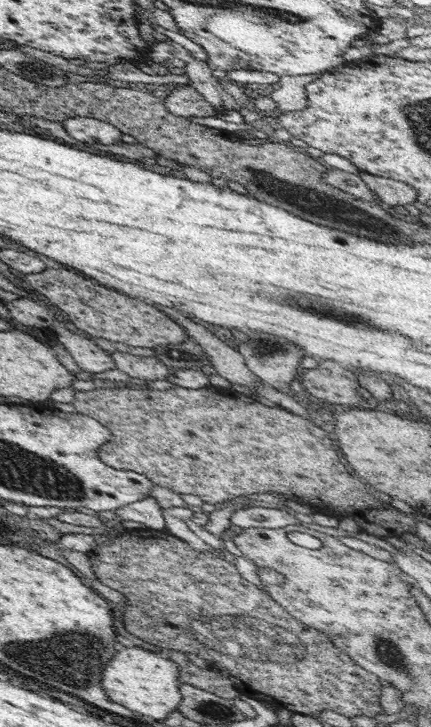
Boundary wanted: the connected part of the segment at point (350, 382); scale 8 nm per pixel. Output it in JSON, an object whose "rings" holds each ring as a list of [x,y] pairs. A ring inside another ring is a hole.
{"rings":[[[319,361],[318,368],[306,369],[302,376],[306,390],[328,404],[356,405],[363,401],[357,393],[361,388],[357,376],[348,367],[335,361]]]}

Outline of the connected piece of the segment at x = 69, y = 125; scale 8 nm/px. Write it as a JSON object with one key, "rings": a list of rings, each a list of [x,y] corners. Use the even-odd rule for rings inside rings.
{"rings":[[[94,116],[72,117],[60,123],[66,133],[80,142],[118,144],[122,138],[120,129]]]}

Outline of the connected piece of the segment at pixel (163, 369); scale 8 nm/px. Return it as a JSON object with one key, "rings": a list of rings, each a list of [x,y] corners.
{"rings":[[[122,352],[110,353],[116,368],[126,372],[131,378],[141,378],[149,382],[150,380],[164,380],[173,372],[168,365],[162,364],[155,357],[149,359]]]}

